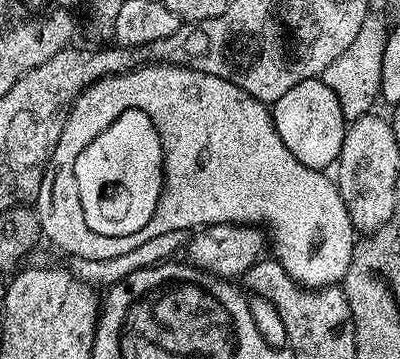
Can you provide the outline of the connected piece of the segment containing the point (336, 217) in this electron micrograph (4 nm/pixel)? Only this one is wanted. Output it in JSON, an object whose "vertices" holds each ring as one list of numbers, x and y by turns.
{"vertices":[[152,63,128,71,123,75,109,75,86,88,79,96,80,127,86,135,74,135,78,127,74,117,68,115,60,139,56,143,49,165,40,185,40,193,34,202,34,208,40,221,43,238,50,241,60,250,72,255,74,259,111,260,112,255,90,255,90,239,102,239,106,235,98,233,84,219,80,204,80,191,77,188,75,163,110,127,118,123,116,117,121,115,144,115,156,129,162,146,162,196,158,198,156,209,144,225,148,237,160,233,172,233,179,229,198,229,212,223,245,223,263,225,272,244,273,258,284,267,293,279,303,287,333,287,341,284,344,273,352,261,356,242,356,232,348,209,338,192,337,182,329,179,326,171,317,171,292,157,288,145,280,141,280,133,274,128,274,117,271,108,256,97,244,93,236,85,220,77,195,71,193,67,176,67,169,63]]}

